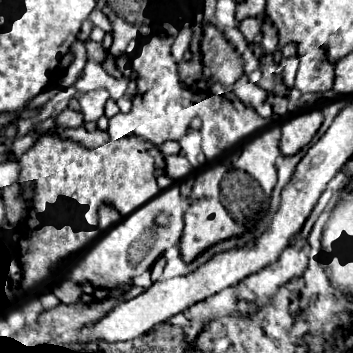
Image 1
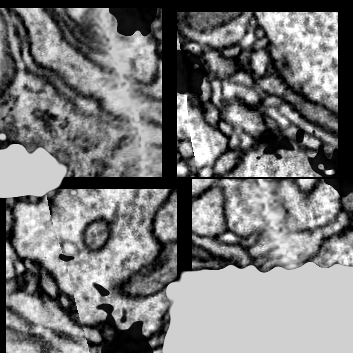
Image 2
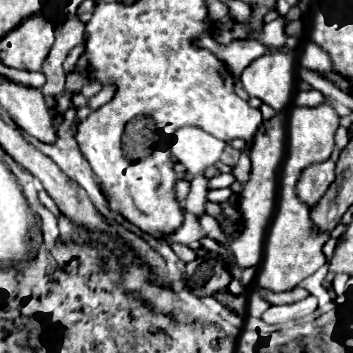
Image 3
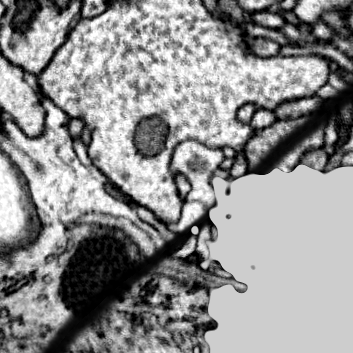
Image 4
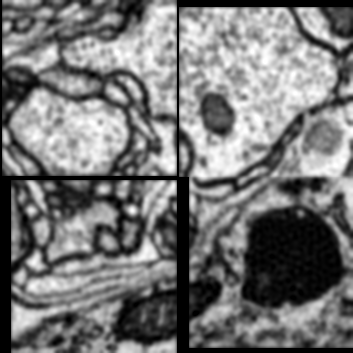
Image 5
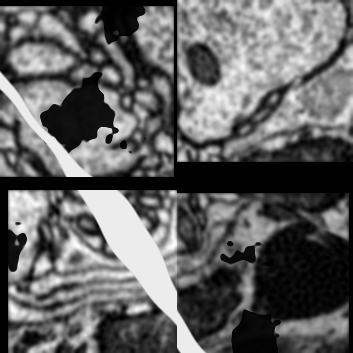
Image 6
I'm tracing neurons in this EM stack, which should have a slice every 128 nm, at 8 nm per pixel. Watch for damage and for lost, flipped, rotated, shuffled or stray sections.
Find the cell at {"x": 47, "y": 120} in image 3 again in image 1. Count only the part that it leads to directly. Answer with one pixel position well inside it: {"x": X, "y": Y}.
{"x": 296, "y": 134}

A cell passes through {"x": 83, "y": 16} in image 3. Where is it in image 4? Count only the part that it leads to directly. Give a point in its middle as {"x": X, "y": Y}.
{"x": 93, "y": 3}

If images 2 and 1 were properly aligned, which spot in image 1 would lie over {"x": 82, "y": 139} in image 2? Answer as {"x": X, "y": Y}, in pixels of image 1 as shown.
{"x": 257, "y": 311}

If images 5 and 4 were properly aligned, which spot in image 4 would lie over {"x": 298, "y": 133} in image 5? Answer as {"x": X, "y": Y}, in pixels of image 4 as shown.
{"x": 65, "y": 136}

